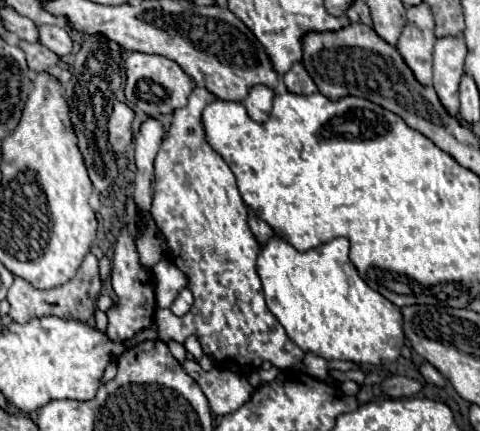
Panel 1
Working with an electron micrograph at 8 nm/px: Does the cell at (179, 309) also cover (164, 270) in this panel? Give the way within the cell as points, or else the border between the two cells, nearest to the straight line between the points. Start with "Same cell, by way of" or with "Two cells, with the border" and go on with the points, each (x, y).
Two cells, with the border (170, 308), (177, 295), (181, 292), (181, 289), (188, 287)

